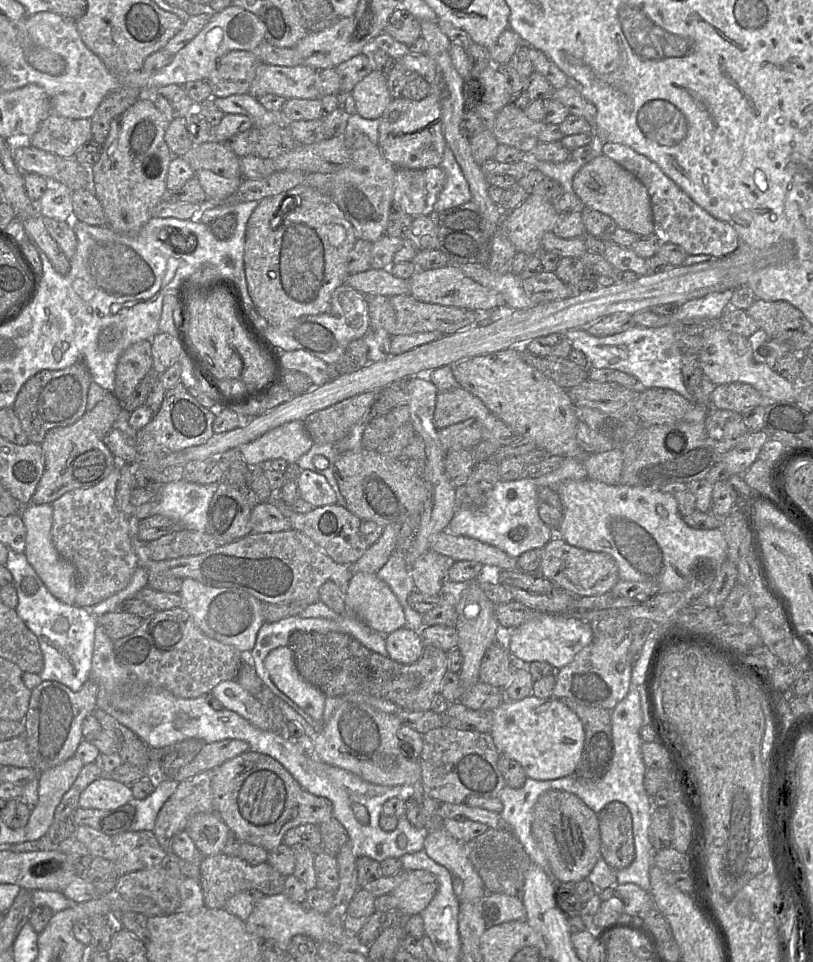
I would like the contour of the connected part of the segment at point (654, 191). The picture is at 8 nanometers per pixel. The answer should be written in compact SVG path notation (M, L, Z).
M612 142L603 143L602 154L634 174L646 187L652 209L653 233L662 243L679 245L688 255L723 257L737 250L739 238L735 229L727 222L714 218L696 204L648 157L626 145Z

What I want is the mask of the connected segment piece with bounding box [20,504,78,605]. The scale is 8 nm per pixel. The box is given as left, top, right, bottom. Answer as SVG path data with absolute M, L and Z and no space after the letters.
M29 504L23 506L20 516L27 530L25 555L49 592L65 604L74 605L78 592L78 579L74 565L62 558L52 540L53 507L52 504Z

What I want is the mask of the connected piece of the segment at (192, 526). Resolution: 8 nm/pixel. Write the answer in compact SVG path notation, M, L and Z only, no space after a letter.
M184 479L162 484L155 514L171 519L183 530L205 532L209 505L218 487L217 483L202 485Z

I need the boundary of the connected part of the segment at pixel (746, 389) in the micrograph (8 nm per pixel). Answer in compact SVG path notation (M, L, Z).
M730 383L717 386L711 394L713 408L742 413L745 409L762 405L764 397L751 385Z

